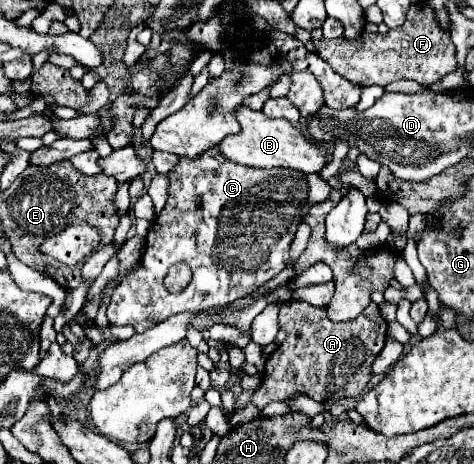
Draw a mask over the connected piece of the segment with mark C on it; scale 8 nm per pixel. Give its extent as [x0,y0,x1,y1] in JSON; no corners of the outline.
[108,148,330,334]

